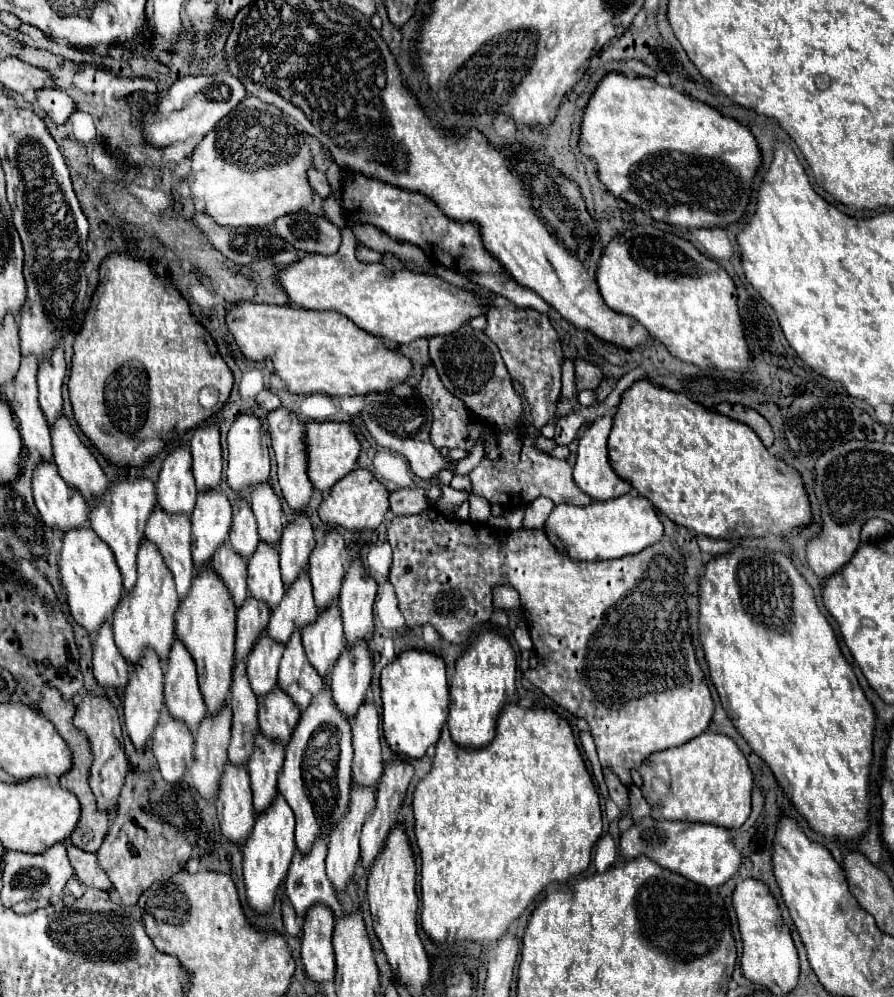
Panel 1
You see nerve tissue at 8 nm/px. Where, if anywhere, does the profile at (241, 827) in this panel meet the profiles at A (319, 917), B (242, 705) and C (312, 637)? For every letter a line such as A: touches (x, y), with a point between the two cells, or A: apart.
A: apart
B: touches (236, 763)
C: apart

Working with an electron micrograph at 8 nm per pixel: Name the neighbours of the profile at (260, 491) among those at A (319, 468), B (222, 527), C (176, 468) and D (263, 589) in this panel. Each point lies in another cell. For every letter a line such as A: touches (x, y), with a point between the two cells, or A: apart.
A: apart
B: apart
C: apart
D: touches (269, 543)

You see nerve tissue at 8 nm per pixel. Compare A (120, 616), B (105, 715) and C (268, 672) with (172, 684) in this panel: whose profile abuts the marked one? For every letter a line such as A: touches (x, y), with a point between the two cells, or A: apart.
A: touches (170, 649)
B: apart
C: apart

